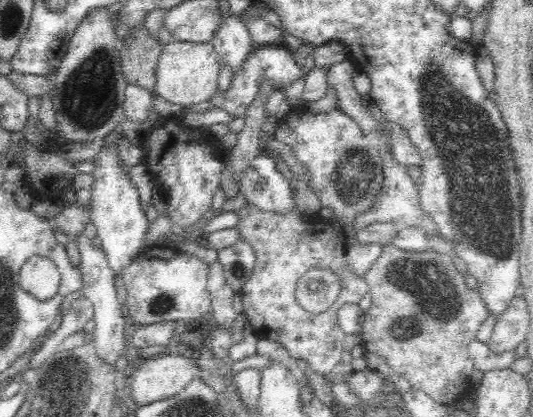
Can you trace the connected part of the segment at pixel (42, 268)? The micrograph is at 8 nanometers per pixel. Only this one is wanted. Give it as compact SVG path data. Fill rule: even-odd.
M32 256L20 270L20 284L22 288L32 294L36 300L50 300L60 292L60 270L50 258Z

